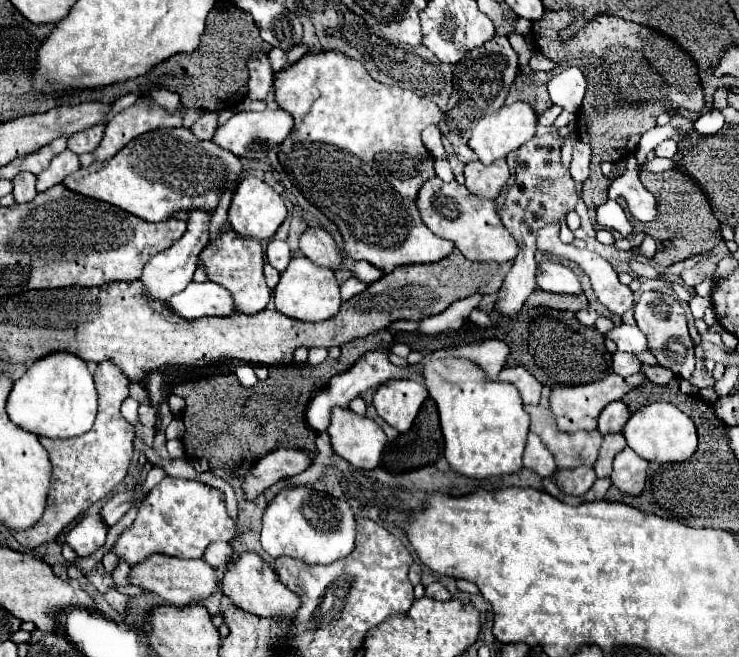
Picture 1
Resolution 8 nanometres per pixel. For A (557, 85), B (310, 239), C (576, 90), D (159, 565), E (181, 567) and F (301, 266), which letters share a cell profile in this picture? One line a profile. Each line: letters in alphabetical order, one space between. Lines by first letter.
A C
B
D E
F

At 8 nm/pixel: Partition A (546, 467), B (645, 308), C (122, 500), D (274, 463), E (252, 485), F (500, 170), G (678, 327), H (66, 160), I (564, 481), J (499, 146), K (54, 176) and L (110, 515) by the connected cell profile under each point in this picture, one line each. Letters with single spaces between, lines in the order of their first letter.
A
B G
C L
D E
F
H K
I
J

